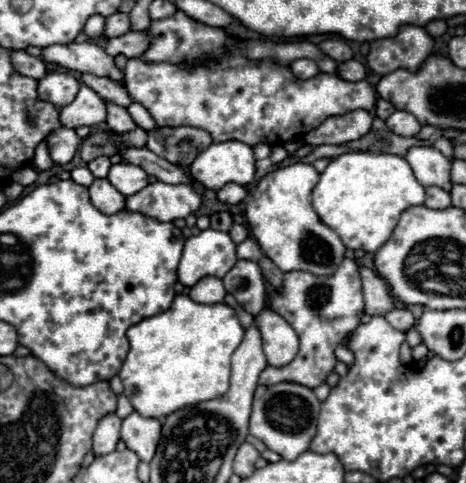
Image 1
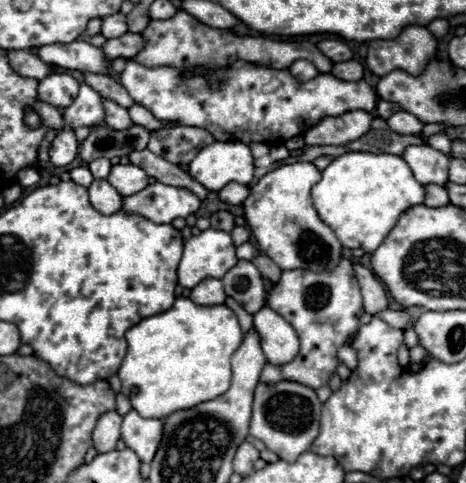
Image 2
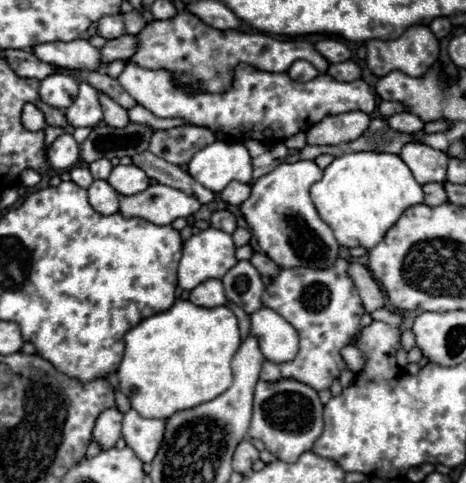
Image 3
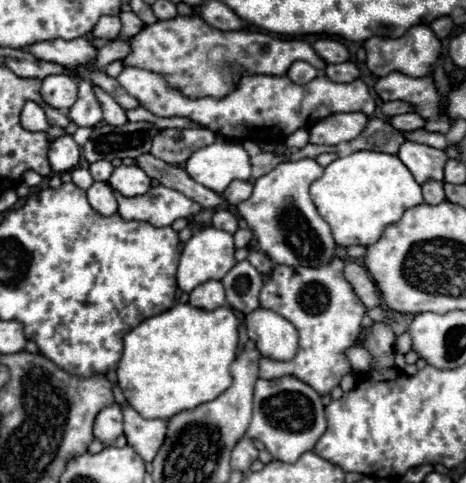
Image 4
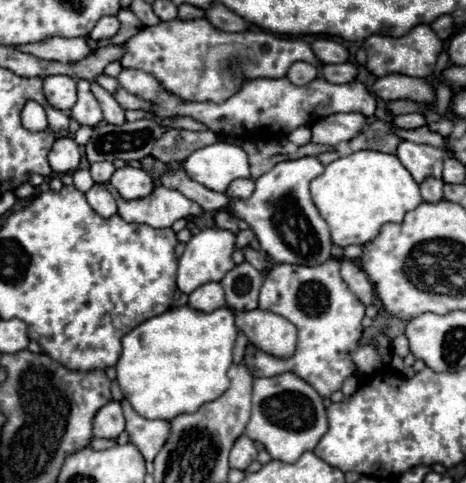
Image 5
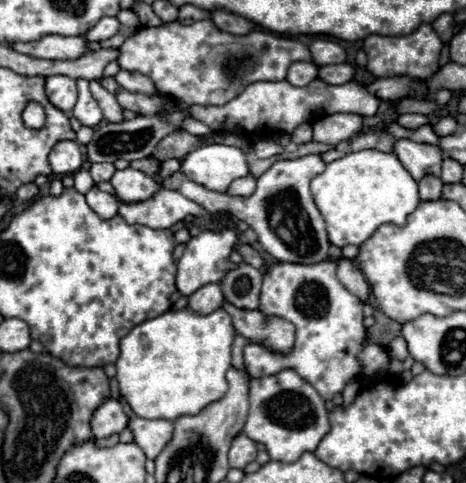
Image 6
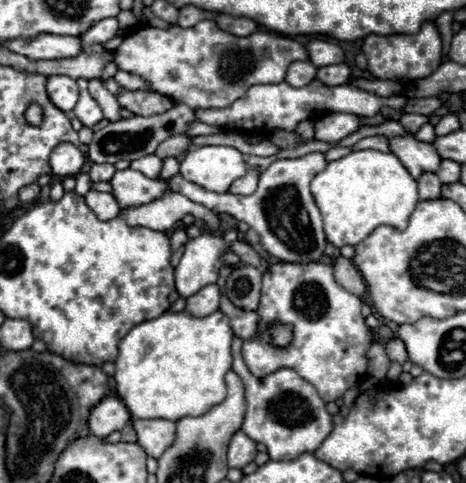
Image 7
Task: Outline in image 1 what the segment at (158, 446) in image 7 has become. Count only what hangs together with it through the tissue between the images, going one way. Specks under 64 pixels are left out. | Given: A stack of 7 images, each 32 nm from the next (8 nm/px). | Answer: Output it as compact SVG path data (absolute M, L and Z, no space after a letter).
M132 412L122 420L122 440L130 450L138 454L142 462L150 462L162 436L162 424L154 418L142 418Z

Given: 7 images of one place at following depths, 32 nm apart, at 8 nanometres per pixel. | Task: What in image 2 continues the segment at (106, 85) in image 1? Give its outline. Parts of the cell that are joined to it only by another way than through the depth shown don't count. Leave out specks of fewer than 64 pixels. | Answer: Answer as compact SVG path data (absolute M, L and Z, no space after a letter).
M90 72L90 74L84 74L84 82L88 86L92 86L100 96L108 96L110 100L114 100L116 104L120 104L124 108L130 108L134 104L134 100L128 96L128 92L122 88L122 84L108 74Z

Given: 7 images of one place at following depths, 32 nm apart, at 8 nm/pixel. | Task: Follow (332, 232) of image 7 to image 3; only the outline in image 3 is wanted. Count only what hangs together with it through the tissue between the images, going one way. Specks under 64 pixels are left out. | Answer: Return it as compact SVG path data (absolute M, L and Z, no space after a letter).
M352 152L338 156L326 170L322 180L312 184L310 196L320 218L332 228L340 246L374 248L386 230L396 224L402 212L422 204L422 186L414 180L410 168L396 154Z

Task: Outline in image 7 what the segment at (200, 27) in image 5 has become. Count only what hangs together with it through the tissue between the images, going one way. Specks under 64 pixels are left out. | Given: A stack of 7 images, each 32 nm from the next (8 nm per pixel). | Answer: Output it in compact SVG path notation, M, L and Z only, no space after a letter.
M202 20L192 28L172 26L160 30L142 26L124 36L114 52L118 70L140 76L154 92L170 96L192 110L228 108L240 100L250 86L278 84L284 80L288 64L296 60L308 60L308 54L300 42L288 36L258 30L252 36L238 38L220 30L214 20Z

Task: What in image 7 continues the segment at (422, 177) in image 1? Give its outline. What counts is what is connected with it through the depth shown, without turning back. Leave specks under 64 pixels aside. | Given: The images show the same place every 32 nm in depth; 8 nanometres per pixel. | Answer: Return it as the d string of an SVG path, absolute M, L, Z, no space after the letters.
M412 134L392 136L390 150L398 156L404 168L416 178L422 172L436 172L440 168L440 156L436 156L436 148L426 142L418 142Z

